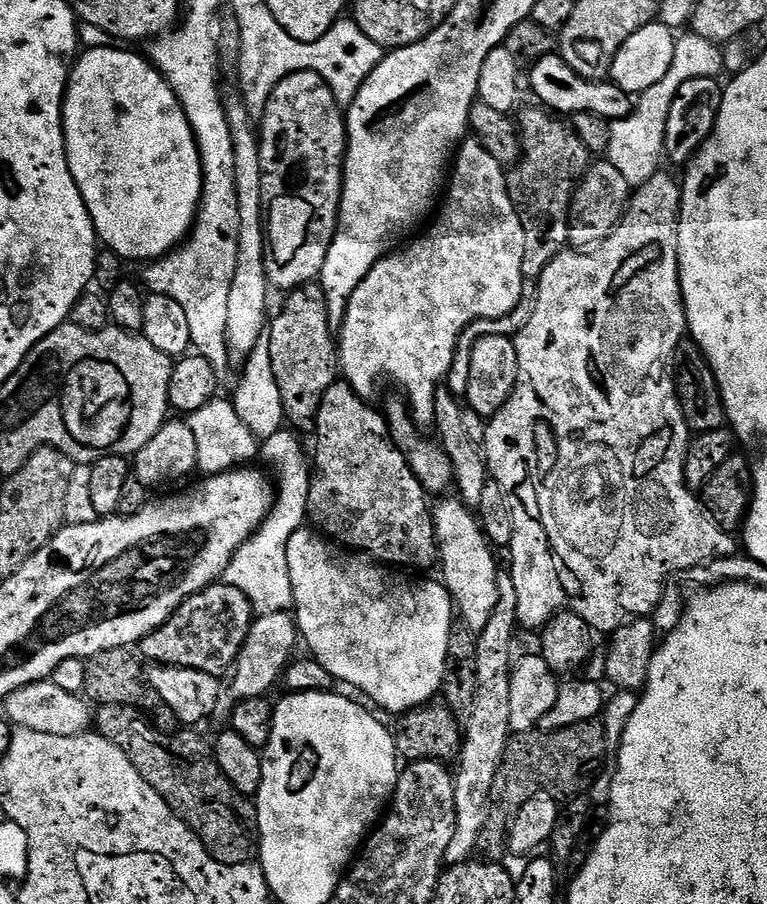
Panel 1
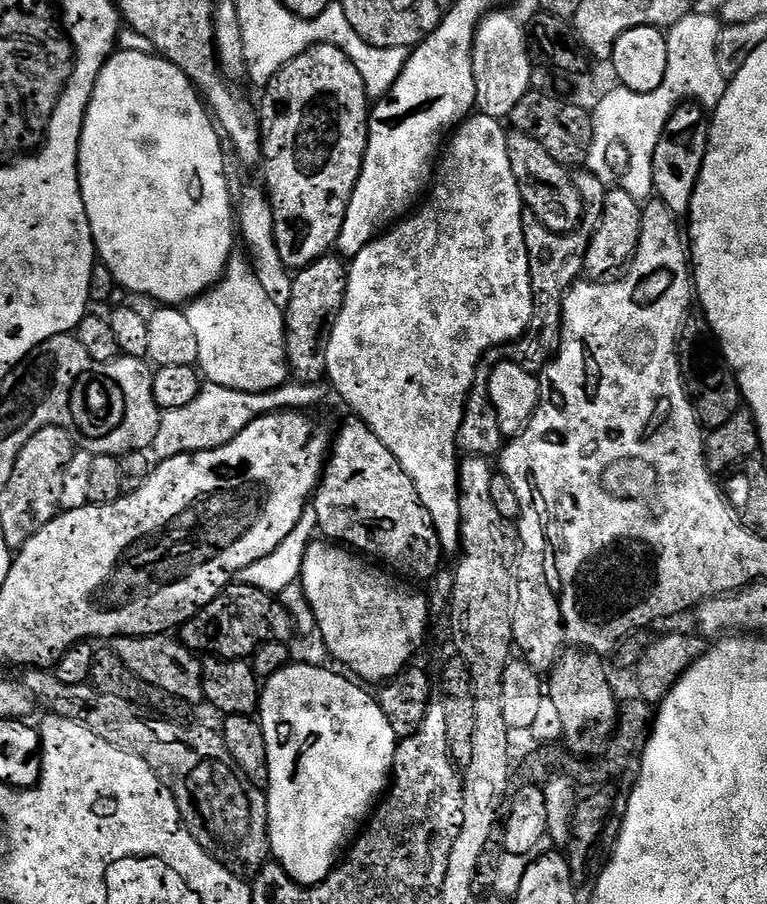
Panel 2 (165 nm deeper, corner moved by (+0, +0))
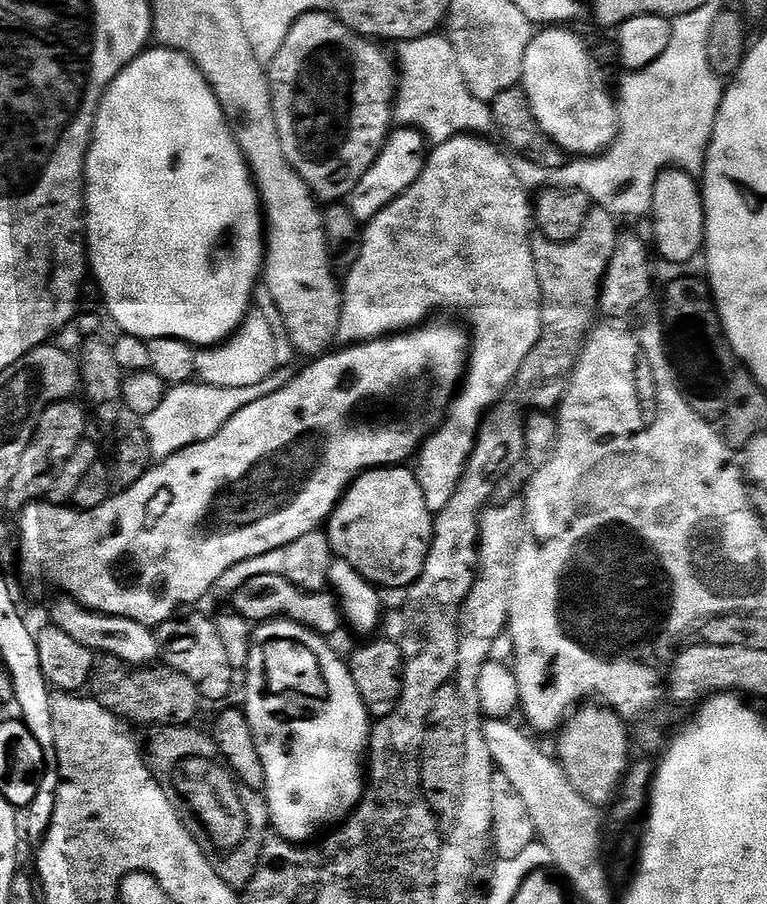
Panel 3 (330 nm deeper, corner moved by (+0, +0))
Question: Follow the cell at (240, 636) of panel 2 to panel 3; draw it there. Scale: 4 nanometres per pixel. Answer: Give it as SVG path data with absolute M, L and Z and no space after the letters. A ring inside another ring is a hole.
M262 574L258 578L250 578L236 592L231 593L230 600L237 616L253 622L289 620L325 638L332 638L340 624L342 628L340 606L331 591L306 592L280 574Z

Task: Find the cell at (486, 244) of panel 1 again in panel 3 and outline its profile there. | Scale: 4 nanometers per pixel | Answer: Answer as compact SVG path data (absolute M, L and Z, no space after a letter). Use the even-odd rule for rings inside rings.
M465 134L455 136L453 140L448 140L444 144L435 145L427 157L422 174L414 182L414 186L407 188L397 200L387 204L376 217L363 225L358 262L354 262L354 266L342 280L344 301L342 302L342 318L338 318L336 339L344 346L365 344L367 340L379 340L381 336L403 334L413 328L421 327L429 318L435 317L432 316L435 312L457 312L458 315L464 316L463 323L470 333L470 351L464 379L457 391L456 399L448 407L448 415L444 417L444 423L424 441L414 460L414 471L422 486L426 506L434 514L440 512L442 506L446 506L446 502L450 502L450 497L453 496L464 473L464 467L468 465L468 459L474 450L476 435L485 414L504 397L508 387L515 382L518 370L522 370L522 362L526 362L526 354L530 354L530 350L534 350L534 346L539 342L542 334L542 294L538 286L538 270L532 253L534 204L530 198L528 201L529 189L525 188L524 183L514 174L512 160L509 157L504 157L494 145L487 144L484 140L487 139L476 134Z

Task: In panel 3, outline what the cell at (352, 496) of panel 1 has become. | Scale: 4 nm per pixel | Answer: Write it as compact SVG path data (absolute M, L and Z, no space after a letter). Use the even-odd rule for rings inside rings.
M393 466L372 468L356 477L328 517L326 531L333 557L354 566L354 570L358 570L358 574L362 574L362 578L369 584L380 590L385 590L384 588L407 590L412 587L426 566L426 558L432 545L433 523L434 513L426 506L426 498L422 494L422 486L415 471L408 466Z

